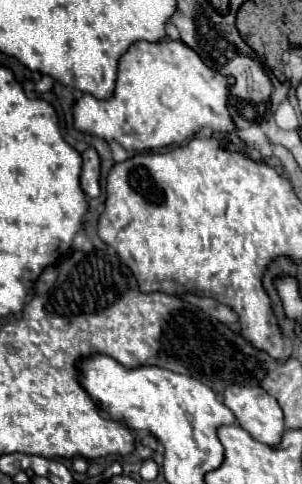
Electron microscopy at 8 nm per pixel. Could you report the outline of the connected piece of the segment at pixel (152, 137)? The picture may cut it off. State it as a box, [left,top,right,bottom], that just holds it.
[73,41,235,152]

